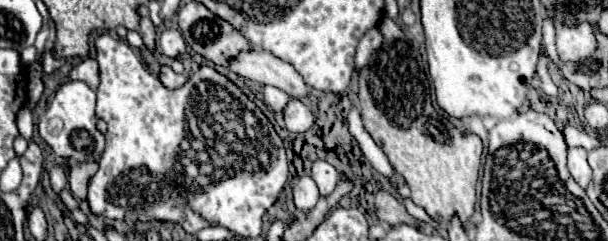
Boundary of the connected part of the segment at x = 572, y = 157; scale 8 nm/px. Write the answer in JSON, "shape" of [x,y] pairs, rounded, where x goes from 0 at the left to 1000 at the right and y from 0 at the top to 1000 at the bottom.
{"shape":[[[936,614],[933,697],[936,697],[939,730],[946,739],[946,755],[956,780],[965,780],[965,763],[972,755],[972,697],[965,680],[965,631],[959,614]]]}

